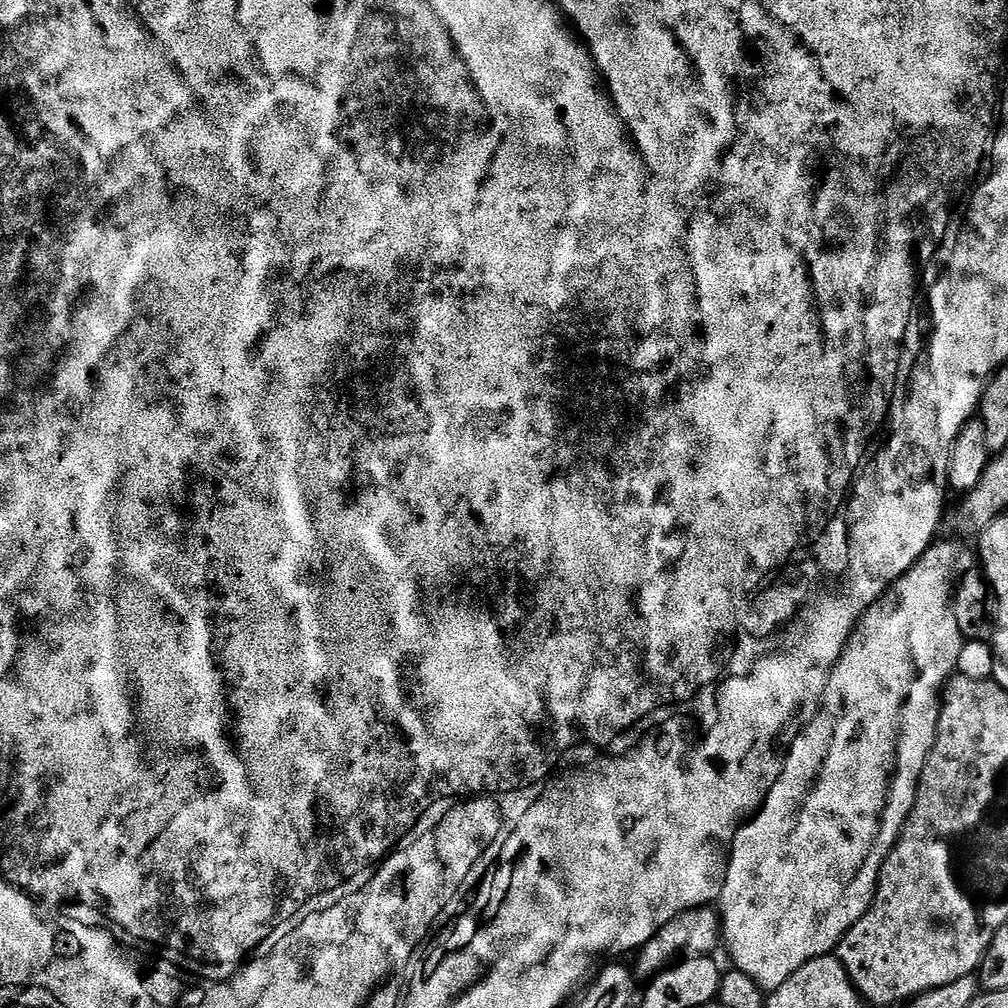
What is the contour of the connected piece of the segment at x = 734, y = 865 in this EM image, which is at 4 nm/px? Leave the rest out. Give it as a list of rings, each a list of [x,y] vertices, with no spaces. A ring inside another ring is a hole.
[[[939,539],[926,550],[926,554],[922,554],[922,558],[918,558],[914,566],[910,566],[910,570],[906,570],[906,574],[902,574],[902,578],[895,580],[864,611],[864,617],[856,623],[852,637],[848,639],[847,646],[842,650],[838,662],[828,676],[824,699],[820,701],[820,708],[815,718],[788,745],[778,782],[774,782],[770,794],[766,794],[764,805],[757,810],[748,823],[741,824],[736,837],[732,839],[732,852],[728,855],[728,869],[718,901],[722,944],[725,949],[728,947],[734,967],[742,970],[742,974],[750,974],[750,978],[754,978],[754,982],[758,982],[760,988],[771,990],[782,986],[782,982],[786,982],[790,974],[802,970],[806,962],[819,956],[829,955],[839,945],[841,938],[870,910],[872,899],[876,897],[876,883],[880,871],[897,838],[900,837],[900,831],[908,821],[908,815],[916,801],[916,787],[920,775],[936,741],[936,727],[942,707],[944,685],[948,683],[949,676],[956,672],[958,654],[962,654],[962,646],[966,643],[964,636],[958,630],[958,622],[954,619],[951,605],[952,593],[956,581],[967,572],[973,571],[977,564],[978,560],[973,549],[971,552],[966,545],[959,544],[956,540]]]

